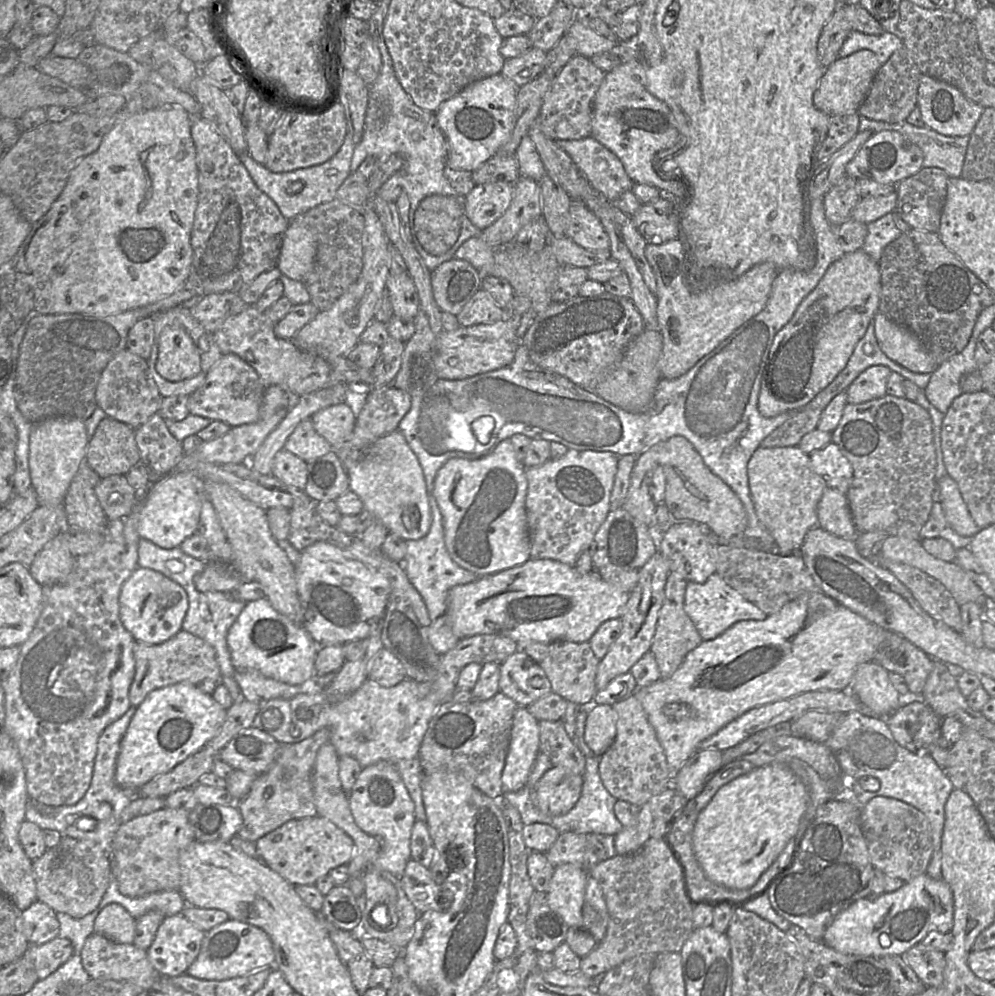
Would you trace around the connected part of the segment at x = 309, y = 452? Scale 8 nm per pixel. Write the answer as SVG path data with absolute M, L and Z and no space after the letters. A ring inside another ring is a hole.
M311 419L302 420L284 444L284 450L305 462L322 457L334 448L315 430Z

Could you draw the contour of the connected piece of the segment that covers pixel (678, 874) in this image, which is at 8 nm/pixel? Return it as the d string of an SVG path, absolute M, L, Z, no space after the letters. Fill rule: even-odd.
M649 838L638 852L616 855L594 866L587 866L586 869L589 876L596 879L601 886L608 909L608 923L605 937L594 950L582 958L579 972L594 979L638 955L681 951L694 931L694 907L690 905L683 891L682 866L665 839Z

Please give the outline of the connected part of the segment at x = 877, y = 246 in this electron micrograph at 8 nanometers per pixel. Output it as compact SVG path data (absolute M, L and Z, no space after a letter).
M893 212L869 223L867 228L868 234L862 246L862 250L875 262L879 263L885 247L898 239L902 231L895 225Z

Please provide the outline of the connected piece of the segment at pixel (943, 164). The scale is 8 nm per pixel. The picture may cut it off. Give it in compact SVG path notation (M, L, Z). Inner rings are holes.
M860 116L859 130L877 133L883 130L897 131L923 152L923 168L940 168L949 178L961 176L969 136L945 136L929 127L916 127L906 121L887 123Z

